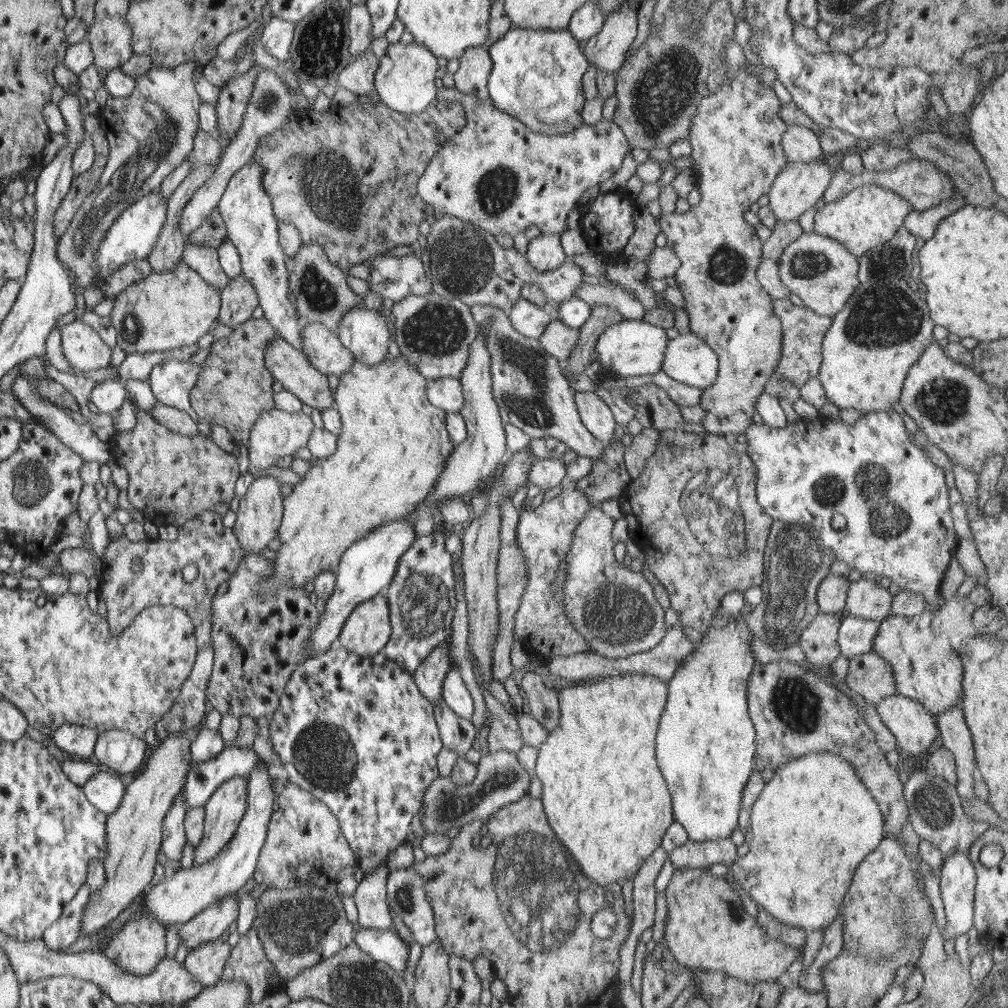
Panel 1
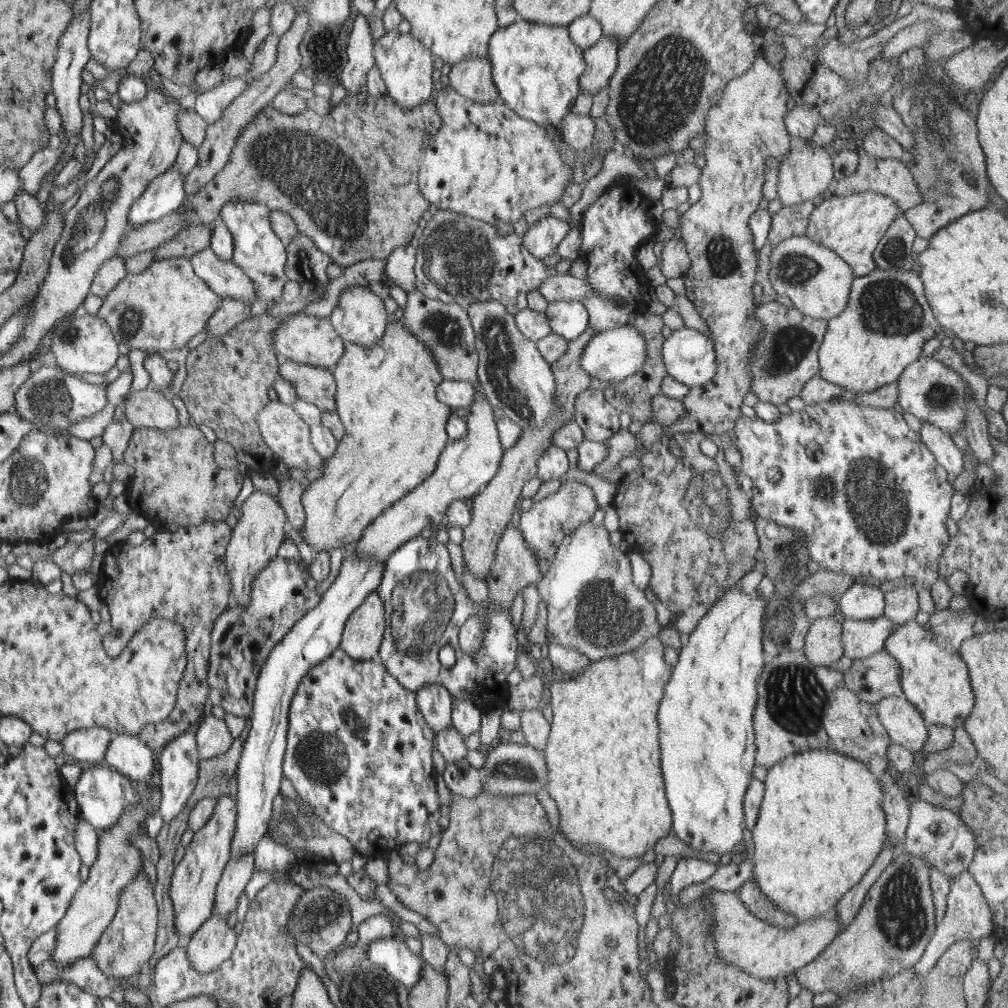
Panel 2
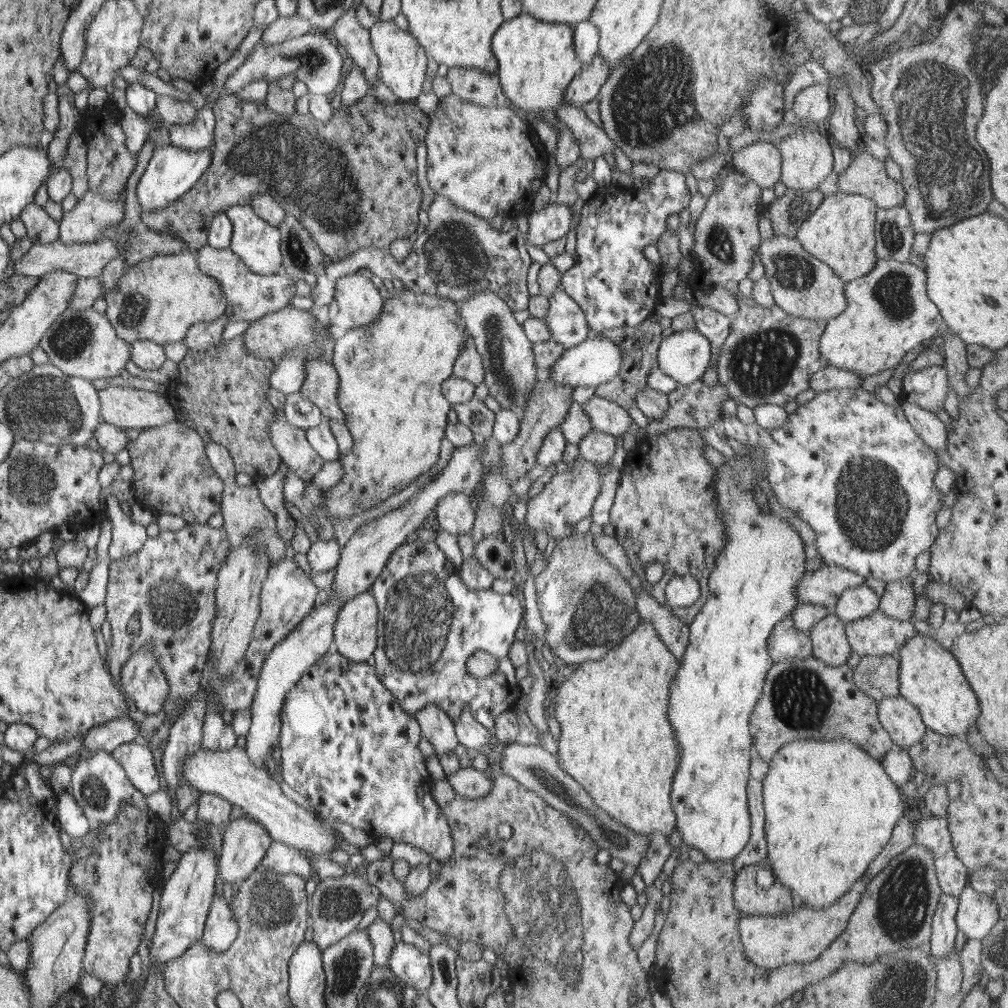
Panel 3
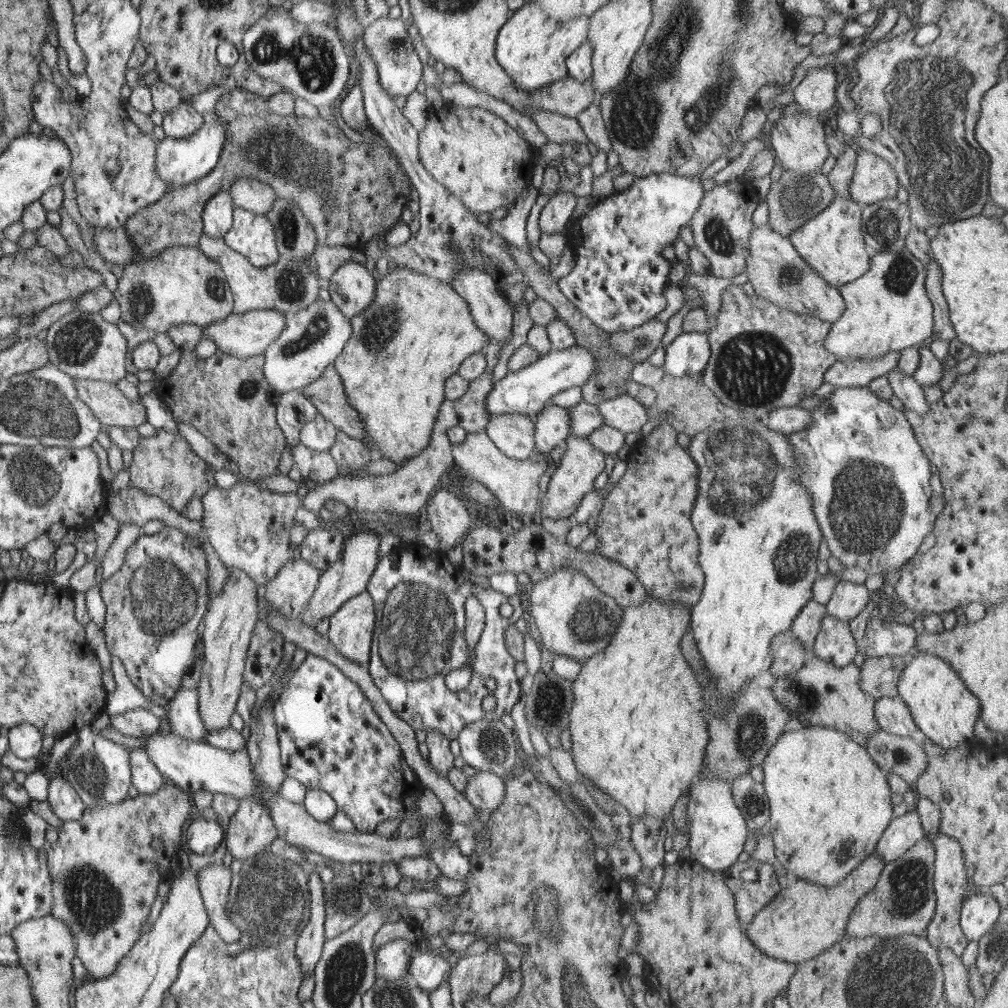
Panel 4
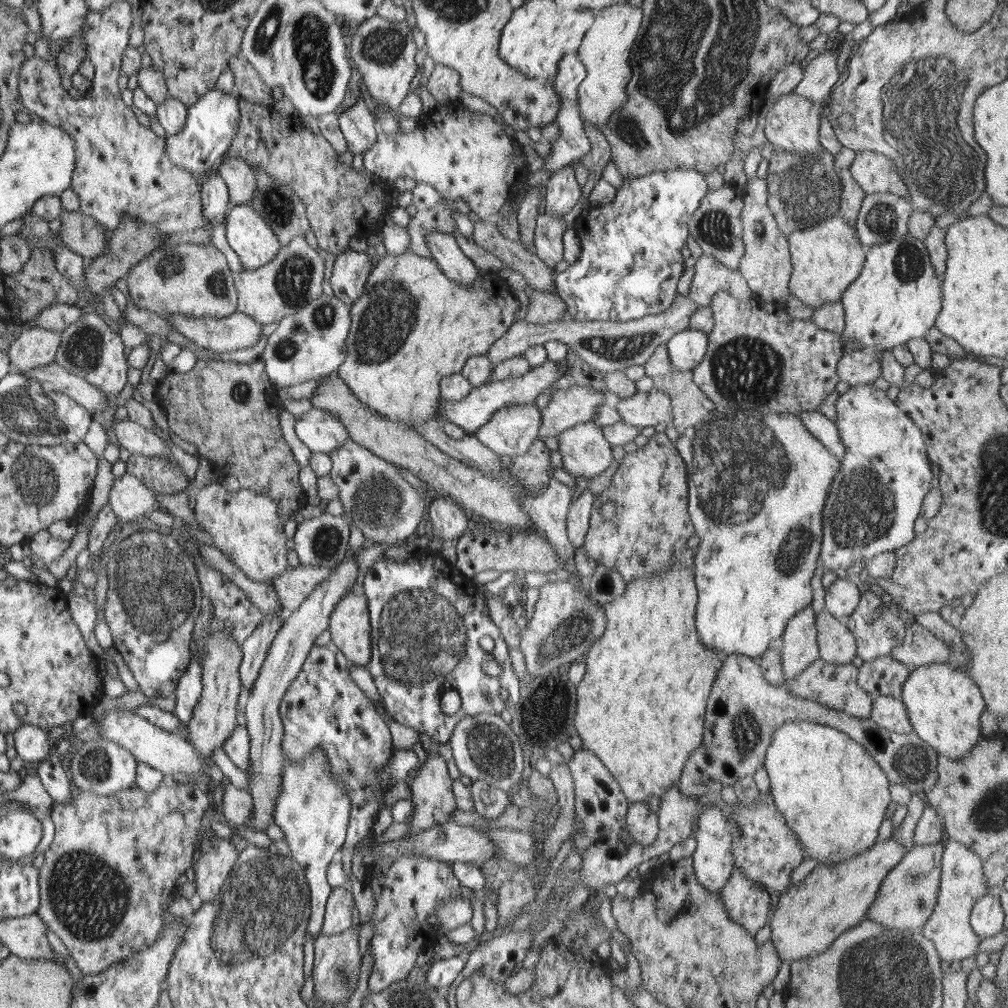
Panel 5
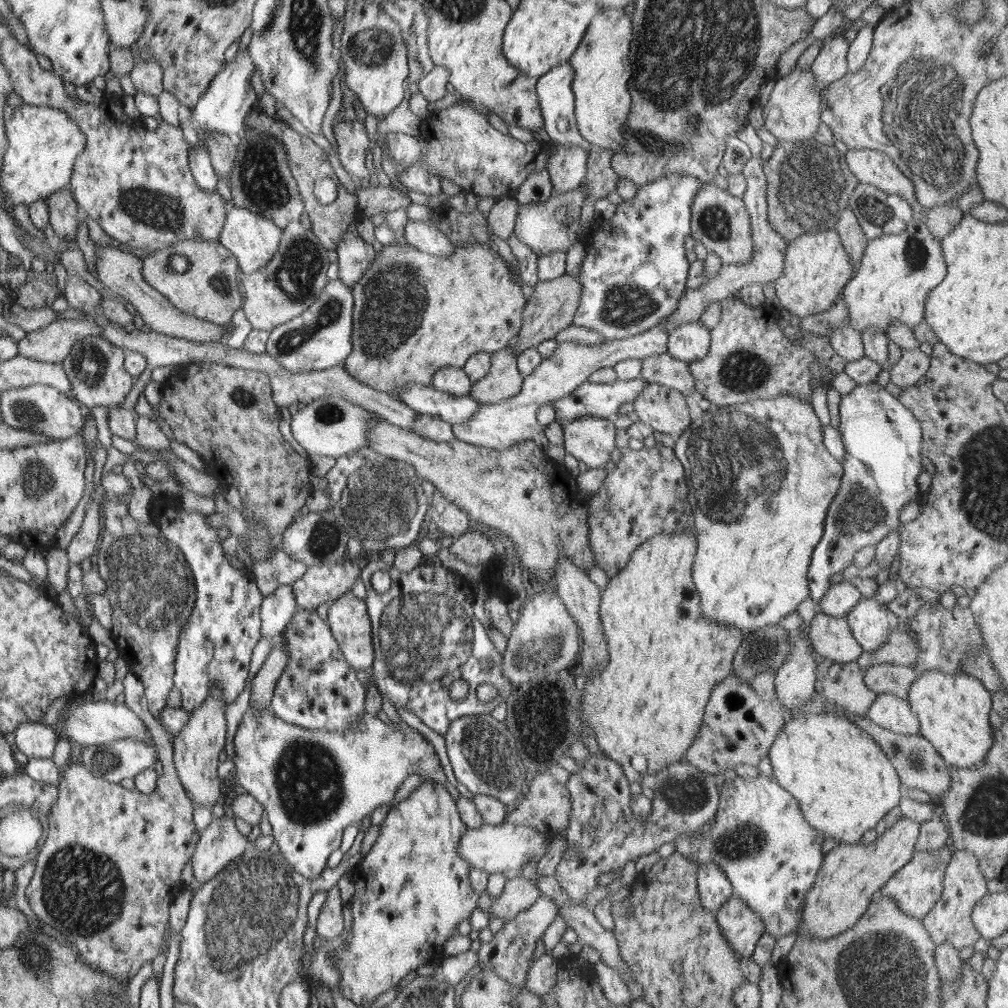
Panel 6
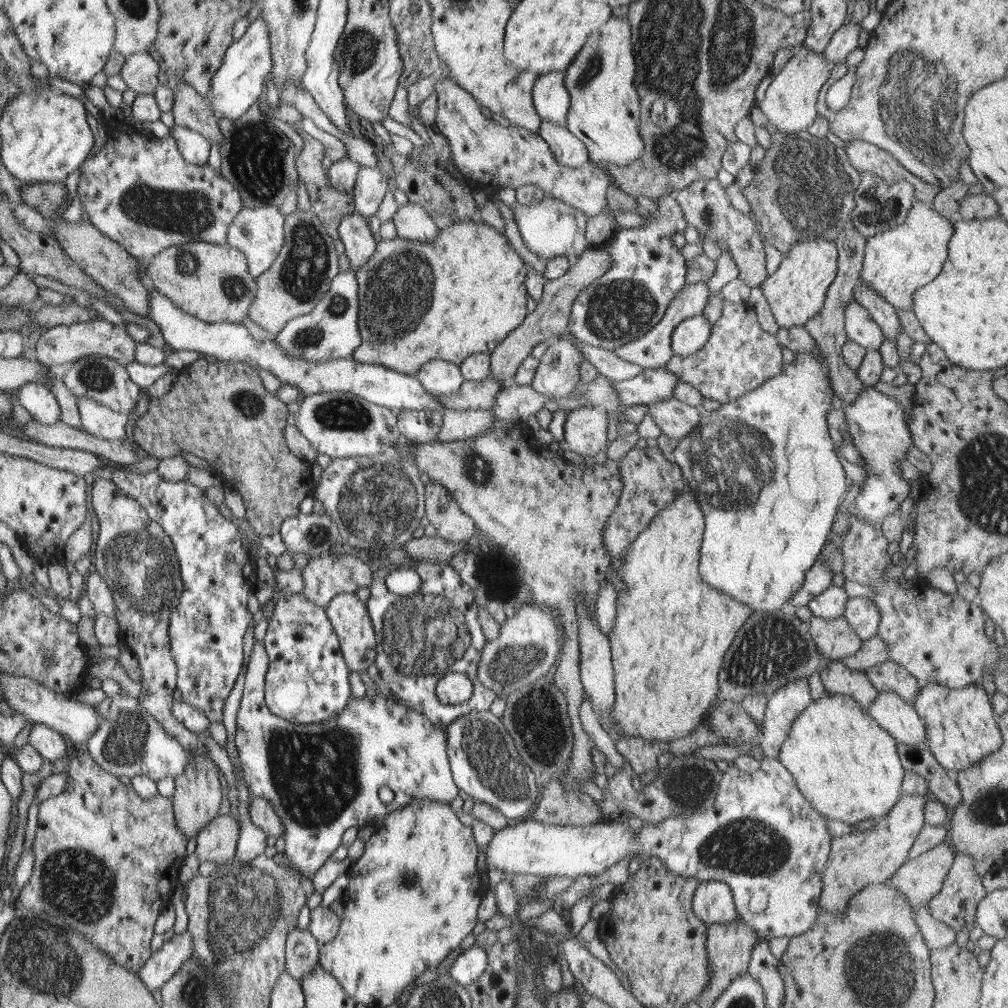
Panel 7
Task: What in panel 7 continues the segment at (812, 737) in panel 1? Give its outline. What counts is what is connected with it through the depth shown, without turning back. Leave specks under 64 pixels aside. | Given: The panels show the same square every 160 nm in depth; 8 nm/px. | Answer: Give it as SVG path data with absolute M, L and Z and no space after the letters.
M831 660L825 671L821 670L820 680L828 694L837 693L847 696L859 707L867 709L876 698L877 691L862 671L853 671L842 662Z

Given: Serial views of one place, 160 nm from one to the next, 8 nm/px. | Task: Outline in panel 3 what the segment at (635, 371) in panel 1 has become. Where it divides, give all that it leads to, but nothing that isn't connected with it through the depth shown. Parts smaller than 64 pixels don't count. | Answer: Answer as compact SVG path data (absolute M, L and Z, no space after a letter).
M588 335L585 340L579 344L567 348L560 354L560 357L545 370L541 370L536 377L538 385L539 380L553 381L554 383L575 386L599 386L608 383L615 378L620 371L623 361L619 353L619 347L605 337L598 335Z

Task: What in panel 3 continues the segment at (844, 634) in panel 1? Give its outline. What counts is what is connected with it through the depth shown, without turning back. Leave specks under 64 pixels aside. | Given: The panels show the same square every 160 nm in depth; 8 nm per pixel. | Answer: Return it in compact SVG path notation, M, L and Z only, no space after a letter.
M878 608L869 616L844 623L850 652L858 656L889 655L916 634L912 621L888 617Z

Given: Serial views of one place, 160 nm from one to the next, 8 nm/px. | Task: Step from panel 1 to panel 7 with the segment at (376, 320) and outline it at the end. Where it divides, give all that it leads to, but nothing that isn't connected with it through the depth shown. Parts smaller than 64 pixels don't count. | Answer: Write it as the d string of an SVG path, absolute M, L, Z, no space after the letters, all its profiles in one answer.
M356 212L343 217L338 226L338 238L343 244L351 271L358 270L369 260L372 252L375 252L377 241L369 233L365 217Z

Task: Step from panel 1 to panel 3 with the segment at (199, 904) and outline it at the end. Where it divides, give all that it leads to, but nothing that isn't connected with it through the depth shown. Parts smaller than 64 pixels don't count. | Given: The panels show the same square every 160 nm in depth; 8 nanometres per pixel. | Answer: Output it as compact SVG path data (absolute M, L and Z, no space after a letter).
M335 593L328 595L329 599L313 607L293 628L285 638L267 654L261 666L261 674L257 680L257 690L250 705L250 725L245 735L244 749L251 764L257 768L265 769L264 762L271 758L273 746L278 744L280 736L280 712L282 711L285 696L295 688L302 675L310 670L312 664L320 661L321 656L327 652L329 644L334 640L334 627L338 612L342 610L343 602Z

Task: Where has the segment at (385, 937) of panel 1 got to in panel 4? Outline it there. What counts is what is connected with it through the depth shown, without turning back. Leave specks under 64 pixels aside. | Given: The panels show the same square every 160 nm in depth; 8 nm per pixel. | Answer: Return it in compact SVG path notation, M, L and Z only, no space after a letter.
M418 951L411 955L407 977L421 990L432 991L439 983L448 982L452 962L439 956L429 956L427 951Z

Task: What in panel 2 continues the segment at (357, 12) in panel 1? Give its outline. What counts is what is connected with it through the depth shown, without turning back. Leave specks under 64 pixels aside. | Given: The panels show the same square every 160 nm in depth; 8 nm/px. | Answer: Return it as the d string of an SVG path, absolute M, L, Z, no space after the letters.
M354 13L351 28L346 44L347 62L342 68L339 84L346 91L346 96L360 92L362 86L366 86L366 75L373 68L374 58L372 46L374 38L371 36L367 17Z

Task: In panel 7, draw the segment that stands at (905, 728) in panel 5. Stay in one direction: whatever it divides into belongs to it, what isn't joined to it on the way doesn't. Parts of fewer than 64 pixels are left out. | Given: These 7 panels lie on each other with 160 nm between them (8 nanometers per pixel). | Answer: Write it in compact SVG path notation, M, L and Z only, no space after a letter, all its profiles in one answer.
M891 691L877 692L868 715L896 742L914 745L925 742L924 724L910 704Z

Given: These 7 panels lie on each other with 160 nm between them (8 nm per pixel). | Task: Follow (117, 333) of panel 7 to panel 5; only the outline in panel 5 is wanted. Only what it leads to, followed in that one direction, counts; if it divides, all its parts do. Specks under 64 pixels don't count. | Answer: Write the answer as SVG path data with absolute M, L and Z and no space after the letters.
M33 326L21 331L6 349L12 370L24 372L53 362L59 343L59 330Z

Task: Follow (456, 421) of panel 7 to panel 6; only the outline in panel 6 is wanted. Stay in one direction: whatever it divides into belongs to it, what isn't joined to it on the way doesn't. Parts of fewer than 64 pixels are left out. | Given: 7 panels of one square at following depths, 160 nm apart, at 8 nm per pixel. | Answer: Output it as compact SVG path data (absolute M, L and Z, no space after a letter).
M664 324L655 325L626 339L613 339L593 346L585 346L577 342L556 343L551 356L542 361L528 374L522 382L519 392L515 396L502 400L497 404L478 405L478 410L467 422L451 426L454 439L477 447L503 451L523 440L531 440L543 452L549 446L547 438L543 435L542 428L535 426L535 417L540 406L545 402L559 400L569 394L576 386L587 380L588 376L596 369L612 367L621 359L642 358L666 352L667 335Z

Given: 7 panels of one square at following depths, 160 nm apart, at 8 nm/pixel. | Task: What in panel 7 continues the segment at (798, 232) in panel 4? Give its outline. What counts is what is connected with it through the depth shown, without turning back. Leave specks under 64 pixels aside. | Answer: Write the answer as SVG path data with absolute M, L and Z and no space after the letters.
M800 241L792 244L773 274L761 284L762 294L769 304L779 327L803 325L823 306L827 287L837 272L837 251L834 241Z

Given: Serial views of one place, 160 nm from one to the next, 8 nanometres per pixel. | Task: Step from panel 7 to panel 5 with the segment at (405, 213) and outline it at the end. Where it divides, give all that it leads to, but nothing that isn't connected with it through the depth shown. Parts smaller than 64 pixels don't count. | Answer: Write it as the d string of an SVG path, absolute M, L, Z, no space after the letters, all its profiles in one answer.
M433 231L426 236L431 258L438 264L440 270L449 280L457 284L472 285L478 280L479 269L465 257L452 235Z

